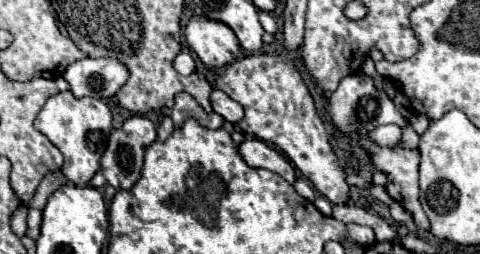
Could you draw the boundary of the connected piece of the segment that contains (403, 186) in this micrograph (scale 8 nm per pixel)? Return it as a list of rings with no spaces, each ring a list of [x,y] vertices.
[[[360,136],[360,144],[372,152],[374,168],[388,174],[388,194],[402,202],[414,216],[414,222],[426,230],[426,214],[418,204],[418,150],[402,150],[400,144],[394,148],[378,148],[366,136]]]

